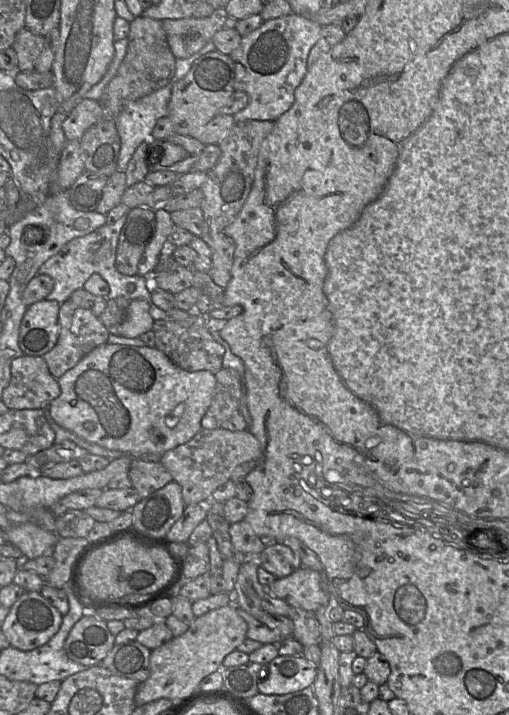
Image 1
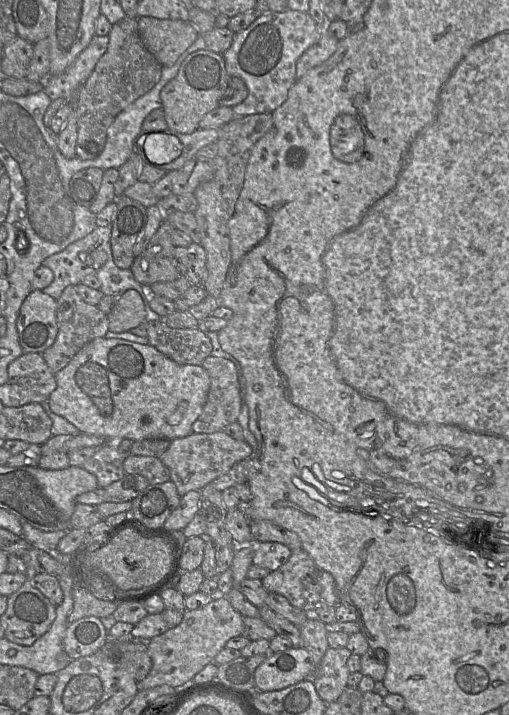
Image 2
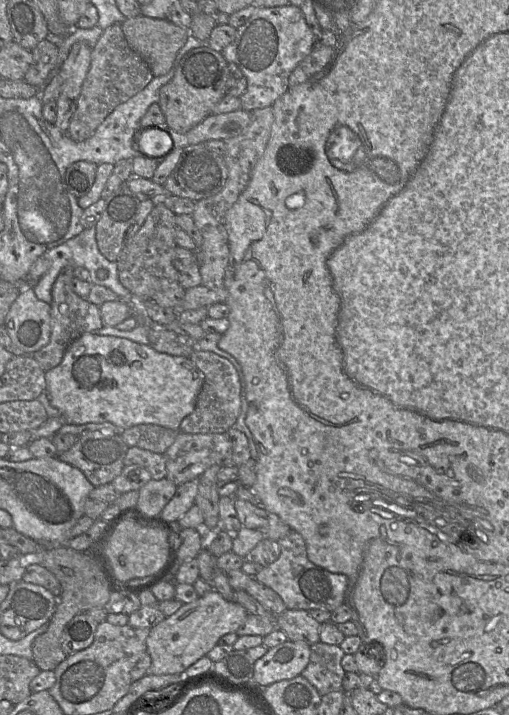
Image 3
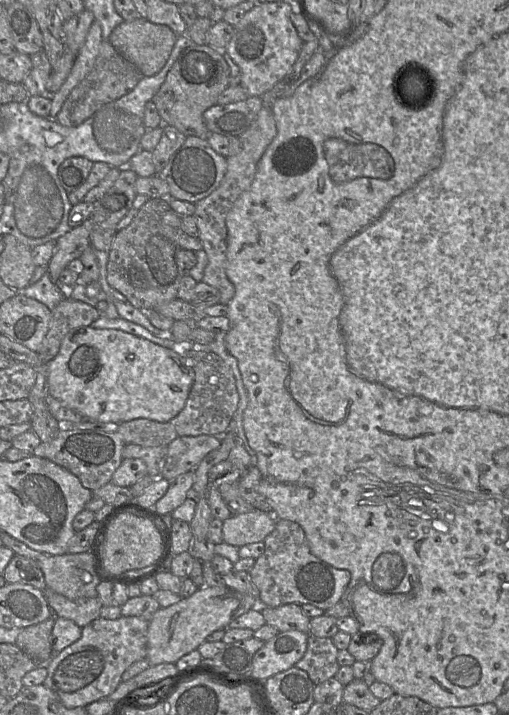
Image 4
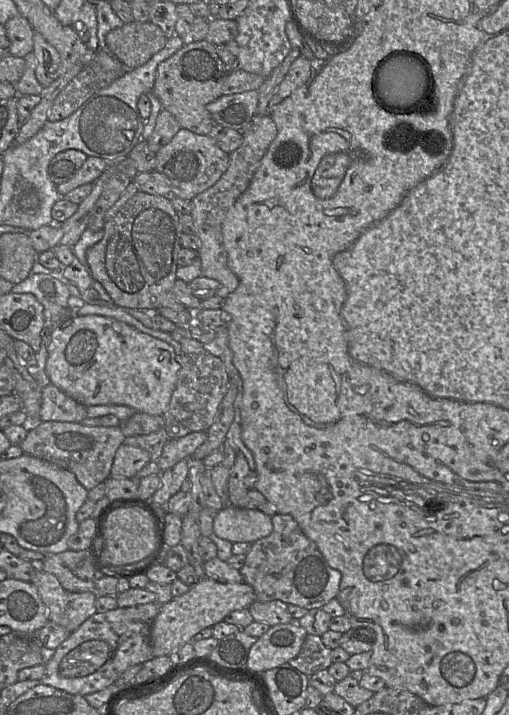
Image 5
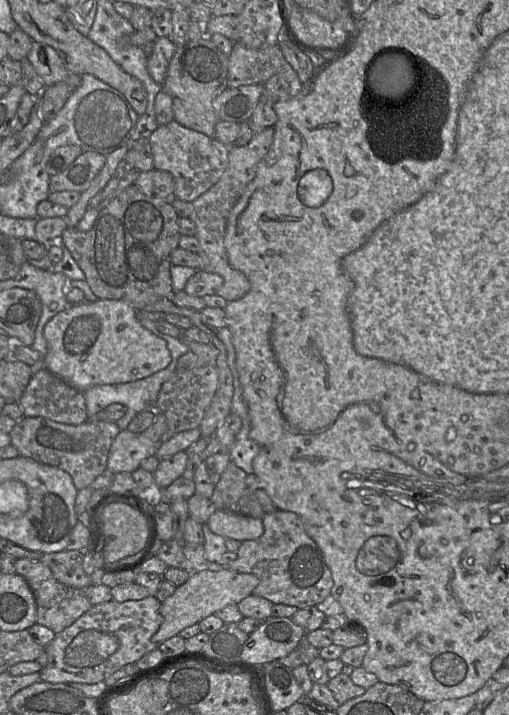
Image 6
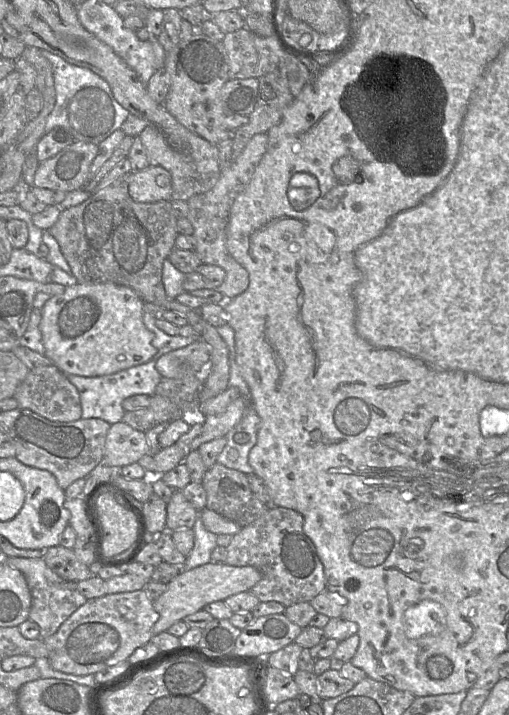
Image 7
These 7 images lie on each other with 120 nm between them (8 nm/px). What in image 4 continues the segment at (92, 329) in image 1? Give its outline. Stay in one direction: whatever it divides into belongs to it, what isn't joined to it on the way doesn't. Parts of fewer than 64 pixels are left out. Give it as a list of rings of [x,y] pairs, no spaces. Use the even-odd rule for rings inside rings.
[[[91,217],[81,225],[71,228],[66,234],[57,239],[56,248],[48,264],[51,279],[58,284],[61,272],[68,264],[80,258],[83,251],[90,246],[90,232],[92,230]],[[64,298],[53,310],[50,328],[38,352],[40,364],[47,365],[58,354],[64,337],[73,330],[91,326],[101,316],[97,308]]]

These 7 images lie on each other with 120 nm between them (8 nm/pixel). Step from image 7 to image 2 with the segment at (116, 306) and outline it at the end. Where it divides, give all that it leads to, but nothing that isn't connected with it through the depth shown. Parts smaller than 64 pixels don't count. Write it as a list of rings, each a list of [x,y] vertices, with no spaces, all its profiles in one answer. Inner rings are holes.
[[[123,339],[92,340],[54,376],[56,388],[47,400],[52,413],[66,419],[81,433],[103,437],[107,442],[152,438],[172,441],[186,437],[192,433],[192,425],[202,413],[210,389],[210,377],[202,366],[180,365],[149,344]]]

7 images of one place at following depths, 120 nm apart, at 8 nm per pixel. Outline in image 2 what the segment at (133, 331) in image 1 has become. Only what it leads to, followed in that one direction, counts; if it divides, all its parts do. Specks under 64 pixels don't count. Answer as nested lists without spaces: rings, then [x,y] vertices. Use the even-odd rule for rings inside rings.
[[[127,290],[118,297],[107,315],[108,329],[113,333],[130,332],[146,321],[146,301],[136,290]]]

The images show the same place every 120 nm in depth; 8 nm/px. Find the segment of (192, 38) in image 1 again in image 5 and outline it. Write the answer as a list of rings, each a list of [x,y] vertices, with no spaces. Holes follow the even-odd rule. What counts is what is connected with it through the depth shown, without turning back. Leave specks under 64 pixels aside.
[[[151,21],[124,23],[106,35],[110,52],[128,69],[136,69],[148,62],[165,46],[168,38]]]

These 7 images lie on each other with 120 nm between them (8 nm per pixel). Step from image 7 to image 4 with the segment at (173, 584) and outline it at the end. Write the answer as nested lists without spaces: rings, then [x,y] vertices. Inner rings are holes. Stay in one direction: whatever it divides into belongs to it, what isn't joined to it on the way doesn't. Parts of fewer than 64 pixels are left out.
[[[200,587],[194,594],[166,608],[160,607],[151,617],[147,632],[147,660],[150,665],[175,664],[181,657],[197,650],[215,631],[225,630],[229,623],[259,607],[257,599],[228,587]]]

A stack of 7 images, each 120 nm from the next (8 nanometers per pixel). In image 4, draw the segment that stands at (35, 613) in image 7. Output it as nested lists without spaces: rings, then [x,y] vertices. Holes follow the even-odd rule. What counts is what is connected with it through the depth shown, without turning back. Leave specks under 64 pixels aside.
[[[48,588],[43,592],[56,618],[71,620],[83,628],[100,617],[103,605],[97,597],[70,600]]]

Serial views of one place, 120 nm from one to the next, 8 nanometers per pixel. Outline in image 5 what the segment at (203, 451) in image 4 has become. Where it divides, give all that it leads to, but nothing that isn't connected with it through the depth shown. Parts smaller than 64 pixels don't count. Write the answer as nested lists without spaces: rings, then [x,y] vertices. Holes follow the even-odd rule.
[[[207,432],[189,433],[181,438],[170,439],[164,446],[157,461],[161,471],[165,471],[183,459],[192,458],[193,453],[207,439]]]

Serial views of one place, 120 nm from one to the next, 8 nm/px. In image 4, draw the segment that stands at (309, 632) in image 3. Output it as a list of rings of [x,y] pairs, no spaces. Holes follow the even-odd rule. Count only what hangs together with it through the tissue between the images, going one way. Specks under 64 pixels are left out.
[[[289,603],[278,607],[261,607],[266,624],[278,631],[298,630],[309,633],[310,619],[299,604]]]

